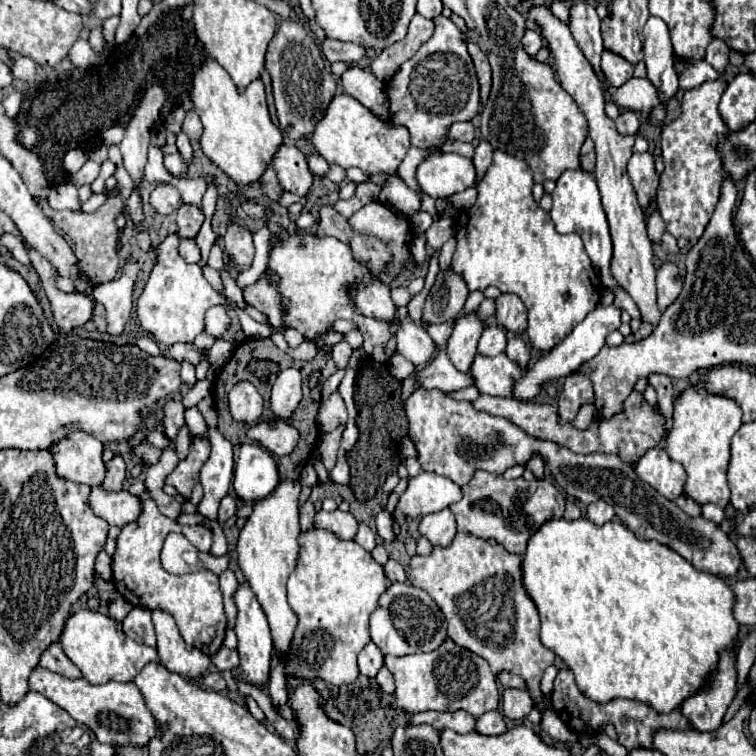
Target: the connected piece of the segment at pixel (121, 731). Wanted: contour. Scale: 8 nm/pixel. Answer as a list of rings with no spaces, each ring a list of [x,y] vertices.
[[[34,668],[30,674],[30,690],[40,692],[60,708],[64,708],[76,722],[88,726],[102,744],[112,746],[148,746],[150,740],[160,738],[166,728],[162,728],[154,714],[148,710],[142,692],[134,682],[106,682],[106,684],[90,684],[84,678],[68,680],[60,674],[48,672],[46,668]]]

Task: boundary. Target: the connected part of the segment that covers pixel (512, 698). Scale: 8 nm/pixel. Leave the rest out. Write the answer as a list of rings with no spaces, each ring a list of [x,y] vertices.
[[[508,688],[502,694],[502,714],[508,720],[524,720],[530,710],[534,708],[534,702],[526,690]]]

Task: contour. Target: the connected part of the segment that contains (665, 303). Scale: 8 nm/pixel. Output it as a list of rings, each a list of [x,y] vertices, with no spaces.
[[[664,262],[658,272],[658,308],[664,312],[680,294],[682,290],[682,276],[674,262]]]

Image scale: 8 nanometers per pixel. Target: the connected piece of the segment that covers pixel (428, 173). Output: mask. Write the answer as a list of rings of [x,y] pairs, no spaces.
[[[440,144],[430,148],[430,154],[416,170],[416,180],[422,192],[432,198],[448,198],[456,192],[464,192],[476,182],[474,164],[460,154],[440,152]]]

